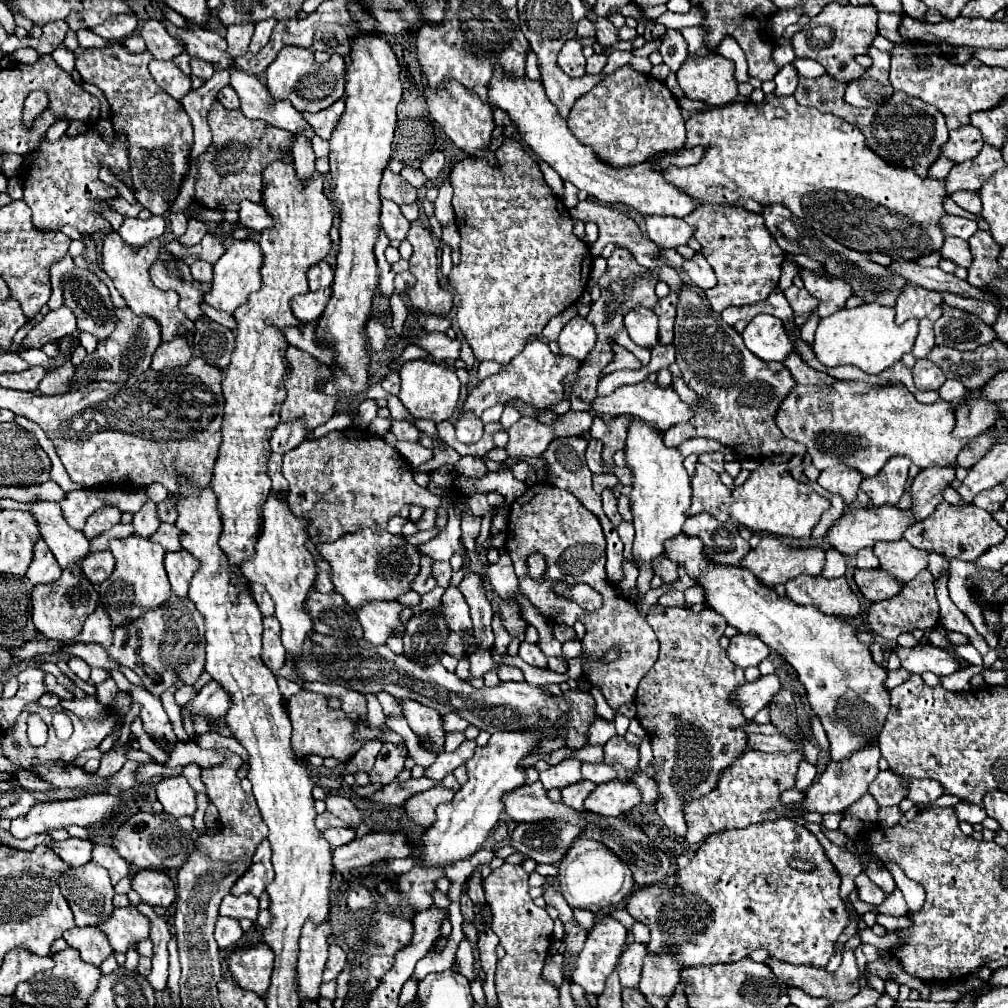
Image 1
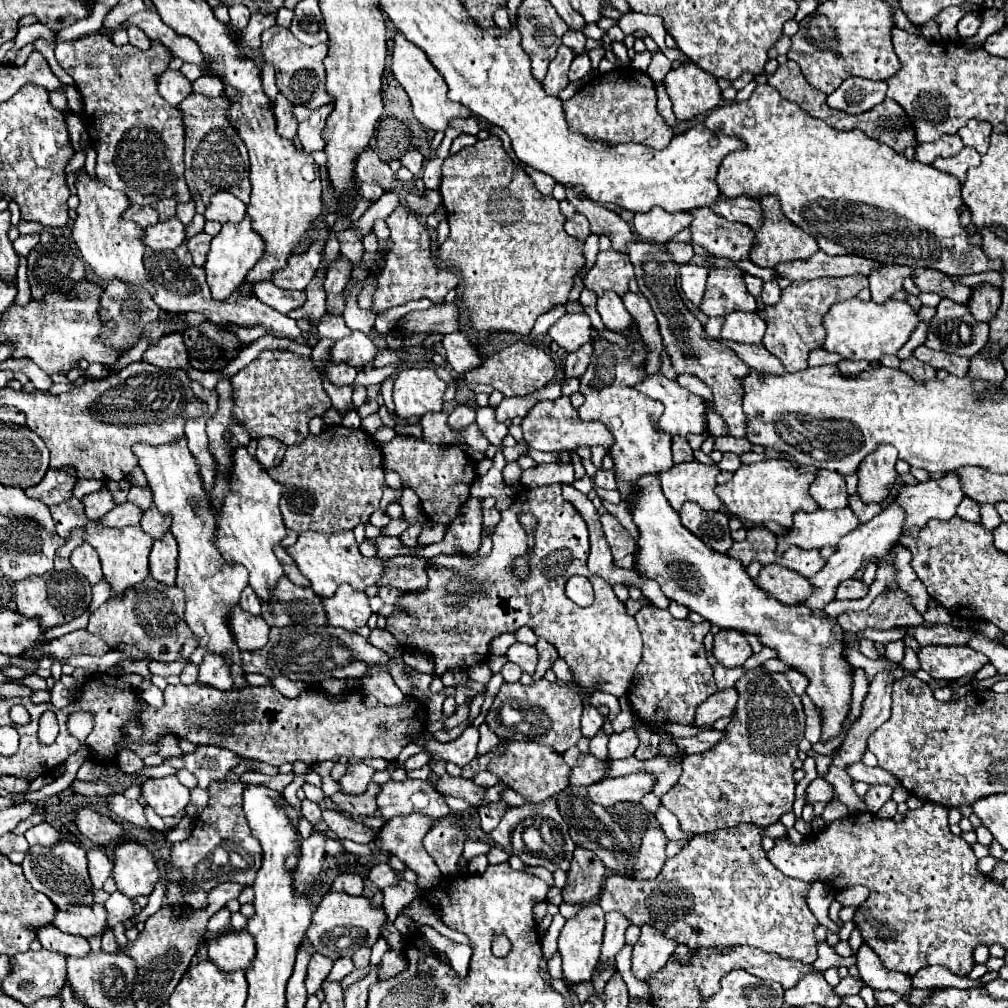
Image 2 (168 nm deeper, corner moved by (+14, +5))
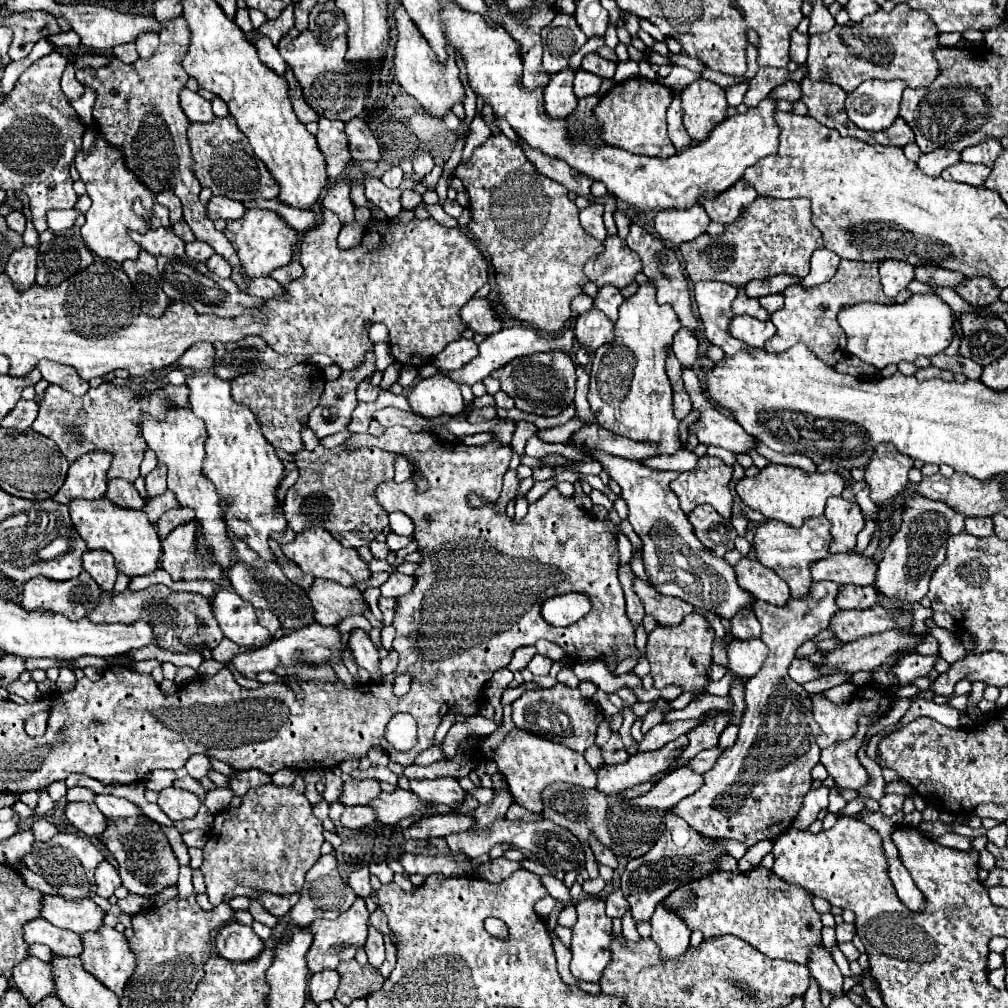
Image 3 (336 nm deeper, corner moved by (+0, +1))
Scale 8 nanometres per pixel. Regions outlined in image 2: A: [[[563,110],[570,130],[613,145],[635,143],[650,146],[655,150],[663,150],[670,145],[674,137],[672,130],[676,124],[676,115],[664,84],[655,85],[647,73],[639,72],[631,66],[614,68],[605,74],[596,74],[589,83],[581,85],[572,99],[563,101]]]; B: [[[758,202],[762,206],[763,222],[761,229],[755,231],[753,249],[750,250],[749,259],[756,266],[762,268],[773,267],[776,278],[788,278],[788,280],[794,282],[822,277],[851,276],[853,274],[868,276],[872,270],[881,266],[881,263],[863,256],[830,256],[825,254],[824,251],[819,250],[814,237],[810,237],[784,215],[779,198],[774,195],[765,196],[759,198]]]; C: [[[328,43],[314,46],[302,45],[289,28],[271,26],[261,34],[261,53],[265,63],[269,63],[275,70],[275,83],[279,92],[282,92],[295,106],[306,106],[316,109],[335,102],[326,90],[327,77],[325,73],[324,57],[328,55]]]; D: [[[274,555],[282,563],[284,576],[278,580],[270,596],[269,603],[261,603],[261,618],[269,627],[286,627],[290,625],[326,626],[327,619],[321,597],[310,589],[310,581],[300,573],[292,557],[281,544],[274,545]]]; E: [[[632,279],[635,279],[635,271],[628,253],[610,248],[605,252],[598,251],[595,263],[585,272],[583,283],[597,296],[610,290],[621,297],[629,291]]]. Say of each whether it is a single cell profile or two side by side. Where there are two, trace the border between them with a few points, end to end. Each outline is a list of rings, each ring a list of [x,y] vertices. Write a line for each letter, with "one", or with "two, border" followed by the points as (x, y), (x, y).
A: two, border (655, 85), (657, 112), (663, 121), (672, 128)
B: two, border (818, 251), (805, 259), (783, 261), (772, 266)
C: one
D: two, border (284, 575), (298, 585), (309, 587)
E: one

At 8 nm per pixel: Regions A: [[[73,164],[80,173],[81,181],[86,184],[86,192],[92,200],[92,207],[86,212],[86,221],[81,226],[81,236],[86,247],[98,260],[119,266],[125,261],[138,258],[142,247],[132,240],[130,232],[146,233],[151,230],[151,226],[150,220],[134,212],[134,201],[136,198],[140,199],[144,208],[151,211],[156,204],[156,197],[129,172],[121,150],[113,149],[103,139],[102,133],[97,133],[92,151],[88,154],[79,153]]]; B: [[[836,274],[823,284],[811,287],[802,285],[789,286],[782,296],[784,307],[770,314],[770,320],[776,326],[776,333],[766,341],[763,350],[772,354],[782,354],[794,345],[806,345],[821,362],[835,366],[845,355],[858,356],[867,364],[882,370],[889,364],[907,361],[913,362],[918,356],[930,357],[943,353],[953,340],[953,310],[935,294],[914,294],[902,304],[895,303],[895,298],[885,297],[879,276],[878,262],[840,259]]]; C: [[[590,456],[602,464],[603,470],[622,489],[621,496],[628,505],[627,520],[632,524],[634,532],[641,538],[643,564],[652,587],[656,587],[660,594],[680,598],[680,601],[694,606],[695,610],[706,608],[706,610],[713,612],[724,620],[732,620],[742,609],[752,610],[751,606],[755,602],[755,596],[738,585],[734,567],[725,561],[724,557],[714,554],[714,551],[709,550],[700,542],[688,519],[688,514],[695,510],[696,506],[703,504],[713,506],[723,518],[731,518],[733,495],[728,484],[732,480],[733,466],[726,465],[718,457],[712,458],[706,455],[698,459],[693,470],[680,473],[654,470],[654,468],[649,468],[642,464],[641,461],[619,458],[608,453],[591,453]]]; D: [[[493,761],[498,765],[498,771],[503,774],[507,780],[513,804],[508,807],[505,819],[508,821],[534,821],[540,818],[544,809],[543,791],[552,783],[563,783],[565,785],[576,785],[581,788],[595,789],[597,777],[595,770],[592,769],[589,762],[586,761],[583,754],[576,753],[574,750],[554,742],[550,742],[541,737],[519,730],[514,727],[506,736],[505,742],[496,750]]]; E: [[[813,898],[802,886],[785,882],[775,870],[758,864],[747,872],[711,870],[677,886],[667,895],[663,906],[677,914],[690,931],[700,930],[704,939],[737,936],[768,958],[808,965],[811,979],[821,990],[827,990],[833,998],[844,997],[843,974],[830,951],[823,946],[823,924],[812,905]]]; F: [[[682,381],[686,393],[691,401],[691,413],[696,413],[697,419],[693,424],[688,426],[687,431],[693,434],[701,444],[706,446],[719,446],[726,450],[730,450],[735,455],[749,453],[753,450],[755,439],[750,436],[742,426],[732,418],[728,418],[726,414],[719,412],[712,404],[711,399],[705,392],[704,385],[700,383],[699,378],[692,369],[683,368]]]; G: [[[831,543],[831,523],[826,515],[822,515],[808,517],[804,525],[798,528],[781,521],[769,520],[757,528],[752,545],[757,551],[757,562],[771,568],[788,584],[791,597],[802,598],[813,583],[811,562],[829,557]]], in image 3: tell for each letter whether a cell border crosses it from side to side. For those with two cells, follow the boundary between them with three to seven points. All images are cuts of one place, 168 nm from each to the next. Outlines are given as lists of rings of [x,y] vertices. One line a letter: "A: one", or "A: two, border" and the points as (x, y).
A: one
B: two, border (894, 304), (858, 301), (845, 306), (837, 314), (848, 353)
C: two, border (681, 473), (669, 484), (669, 487), (677, 498), (679, 507), (687, 515)
D: two, border (513, 802), (519, 803), (526, 809), (539, 815)
E: two, border (822, 945), (816, 945), (810, 951), (807, 964)
F: one
G: one

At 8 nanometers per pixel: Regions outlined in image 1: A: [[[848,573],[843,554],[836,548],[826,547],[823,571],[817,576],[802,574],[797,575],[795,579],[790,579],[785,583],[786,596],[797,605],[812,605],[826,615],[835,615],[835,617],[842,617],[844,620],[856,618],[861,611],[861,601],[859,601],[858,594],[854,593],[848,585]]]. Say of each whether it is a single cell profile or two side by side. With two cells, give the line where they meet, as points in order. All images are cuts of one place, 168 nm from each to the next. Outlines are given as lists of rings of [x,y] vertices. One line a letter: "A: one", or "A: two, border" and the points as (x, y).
A: two, border (846, 575), (829, 579), (817, 576)

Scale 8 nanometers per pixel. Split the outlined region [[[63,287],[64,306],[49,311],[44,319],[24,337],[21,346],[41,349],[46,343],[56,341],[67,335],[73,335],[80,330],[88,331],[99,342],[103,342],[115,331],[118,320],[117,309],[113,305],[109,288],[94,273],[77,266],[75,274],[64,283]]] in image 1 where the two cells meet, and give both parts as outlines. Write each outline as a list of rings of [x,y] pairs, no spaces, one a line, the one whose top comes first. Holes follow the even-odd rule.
[[[76,267],[75,274],[68,279],[64,287],[64,306],[72,309],[76,316],[77,330],[94,335],[99,342],[108,339],[111,333],[116,329],[117,316],[116,308],[113,305],[108,287],[94,273],[88,269]]]
[[[61,306],[49,311],[24,337],[21,346],[41,349],[46,343],[73,335],[75,332],[78,332],[76,316],[70,307]]]

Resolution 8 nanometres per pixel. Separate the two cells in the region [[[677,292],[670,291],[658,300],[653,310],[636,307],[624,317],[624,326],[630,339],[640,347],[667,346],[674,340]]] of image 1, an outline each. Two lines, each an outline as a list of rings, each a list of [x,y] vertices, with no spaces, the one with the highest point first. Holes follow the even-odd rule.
[[[670,291],[666,297],[658,300],[653,309],[659,318],[659,344],[667,346],[673,343],[677,300],[677,292]]]
[[[636,307],[624,317],[624,326],[630,339],[640,347],[659,345],[659,318],[653,310]]]

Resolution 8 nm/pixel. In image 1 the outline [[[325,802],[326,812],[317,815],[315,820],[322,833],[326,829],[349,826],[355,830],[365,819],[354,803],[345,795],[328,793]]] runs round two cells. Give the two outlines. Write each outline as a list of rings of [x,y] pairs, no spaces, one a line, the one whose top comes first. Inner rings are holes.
[[[328,793],[325,802],[327,811],[341,817],[345,822],[349,822],[352,830],[357,829],[365,819],[354,803],[345,795]]]
[[[327,810],[321,815],[317,815],[315,822],[322,833],[326,829],[344,827],[347,828],[350,826],[349,822],[345,822],[344,819],[341,819],[341,817],[337,817],[337,815],[333,815],[333,813],[330,813]]]

